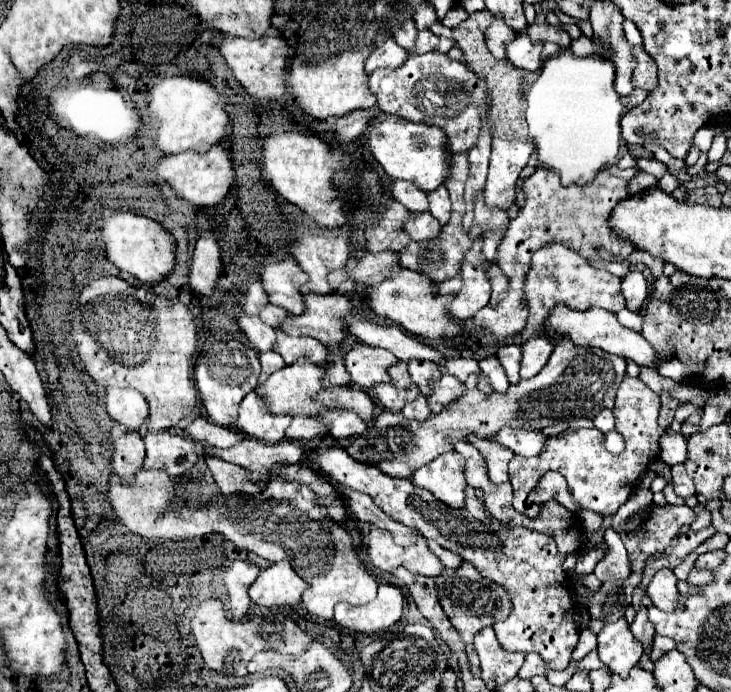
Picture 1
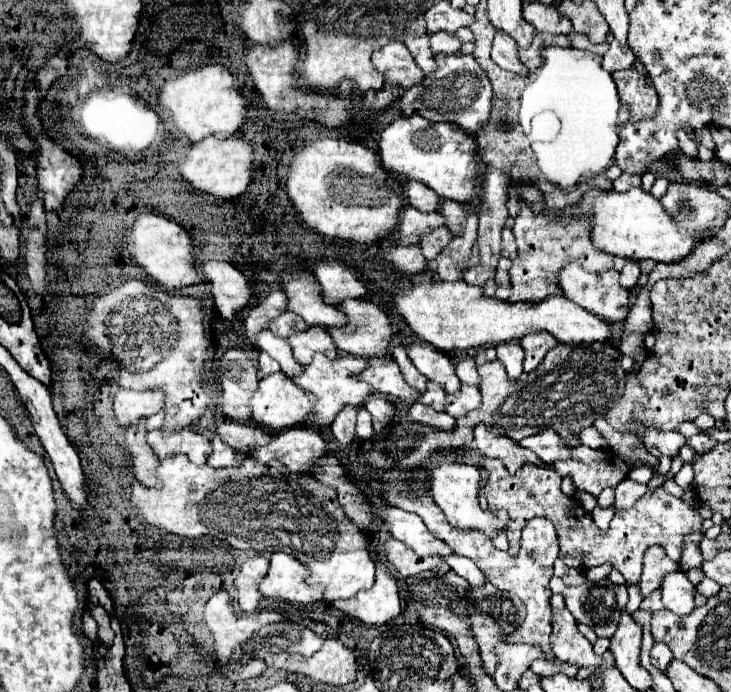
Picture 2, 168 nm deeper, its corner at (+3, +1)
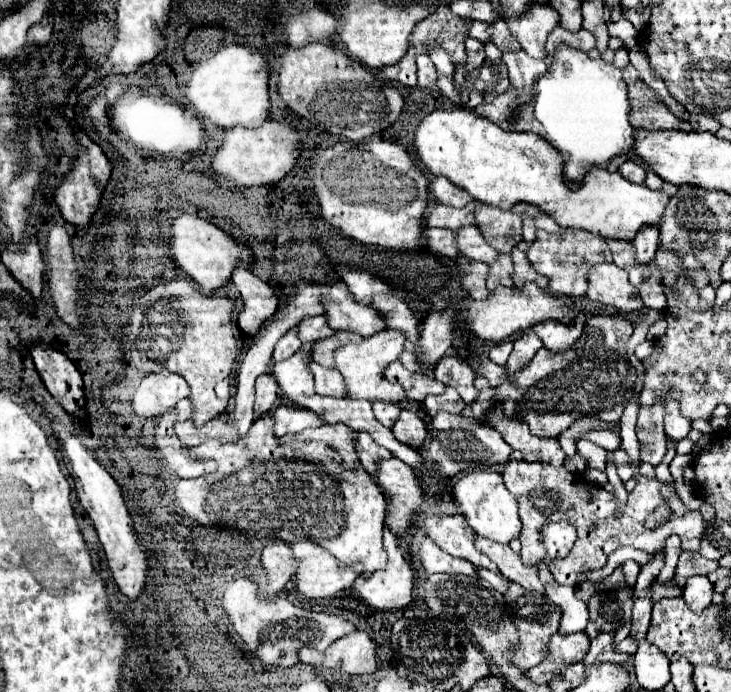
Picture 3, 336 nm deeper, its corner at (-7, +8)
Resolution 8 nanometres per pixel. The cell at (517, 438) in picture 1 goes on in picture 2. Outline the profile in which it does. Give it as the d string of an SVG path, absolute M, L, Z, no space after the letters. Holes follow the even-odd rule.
M546 429L538 435L522 439L520 445L534 451L546 463L552 463L554 459L568 459L568 447L578 447L580 441L578 439L564 441L554 429Z

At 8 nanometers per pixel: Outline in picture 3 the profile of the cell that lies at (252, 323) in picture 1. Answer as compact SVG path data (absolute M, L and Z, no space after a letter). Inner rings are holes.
M308 362L310 372L316 378L316 392L318 394L326 394L326 396L342 396L346 398L346 392L342 388L342 376L338 376L338 370L332 368L324 368L316 362Z

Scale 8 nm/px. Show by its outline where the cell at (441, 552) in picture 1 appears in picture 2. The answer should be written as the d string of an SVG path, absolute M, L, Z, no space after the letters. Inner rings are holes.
M448 555L444 557L444 561L452 567L454 573L458 573L460 577L464 577L470 585L482 585L486 581L486 575L476 567L476 563L468 557L462 555Z

